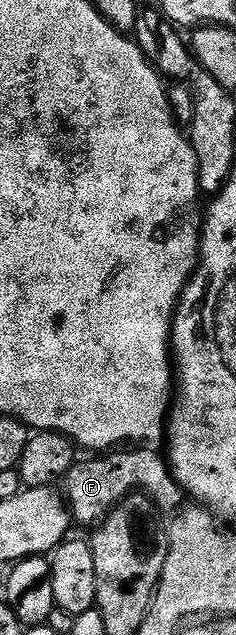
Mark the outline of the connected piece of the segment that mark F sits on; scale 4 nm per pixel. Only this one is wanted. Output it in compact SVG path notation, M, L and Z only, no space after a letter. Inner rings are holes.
M127 448L122 452L112 453L110 456L91 456L88 462L76 460L71 469L61 479L61 490L65 495L68 510L71 511L72 519L88 528L94 528L107 517L112 506L123 501L128 494L136 489L139 482L139 474L147 474L147 487L145 493L156 507L160 510L173 510L182 501L185 495L180 486L172 477L170 467L163 463L151 462L151 454L143 450L138 454L138 449Z

